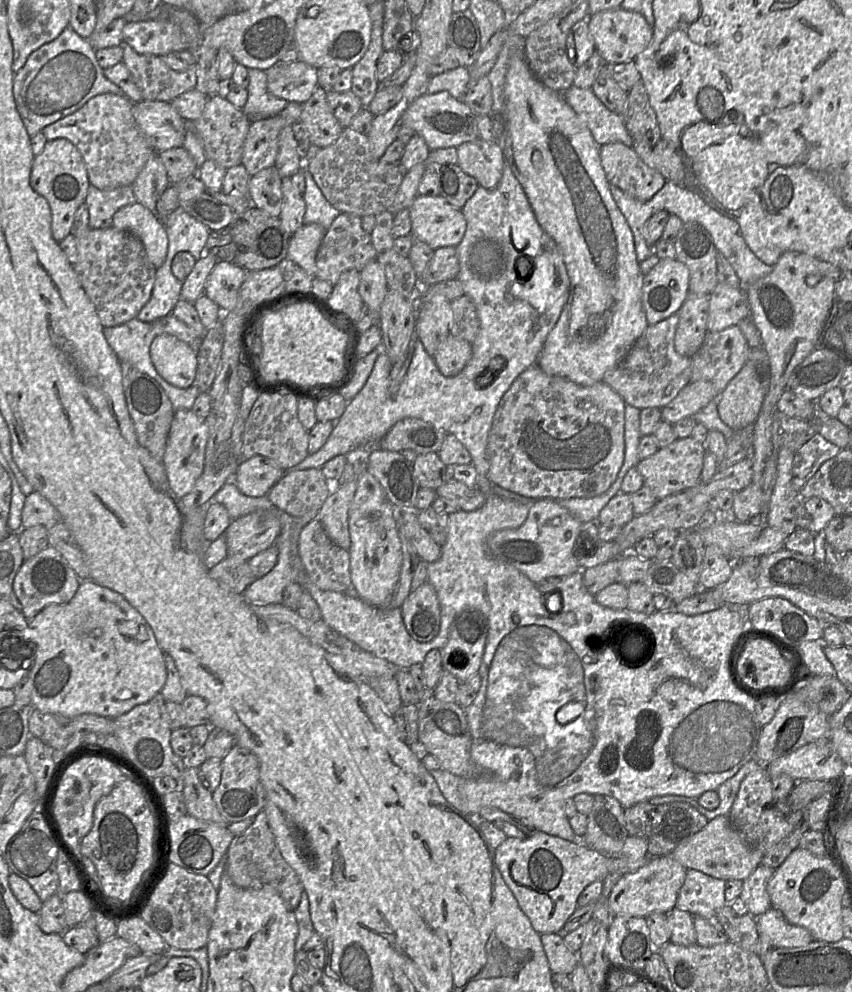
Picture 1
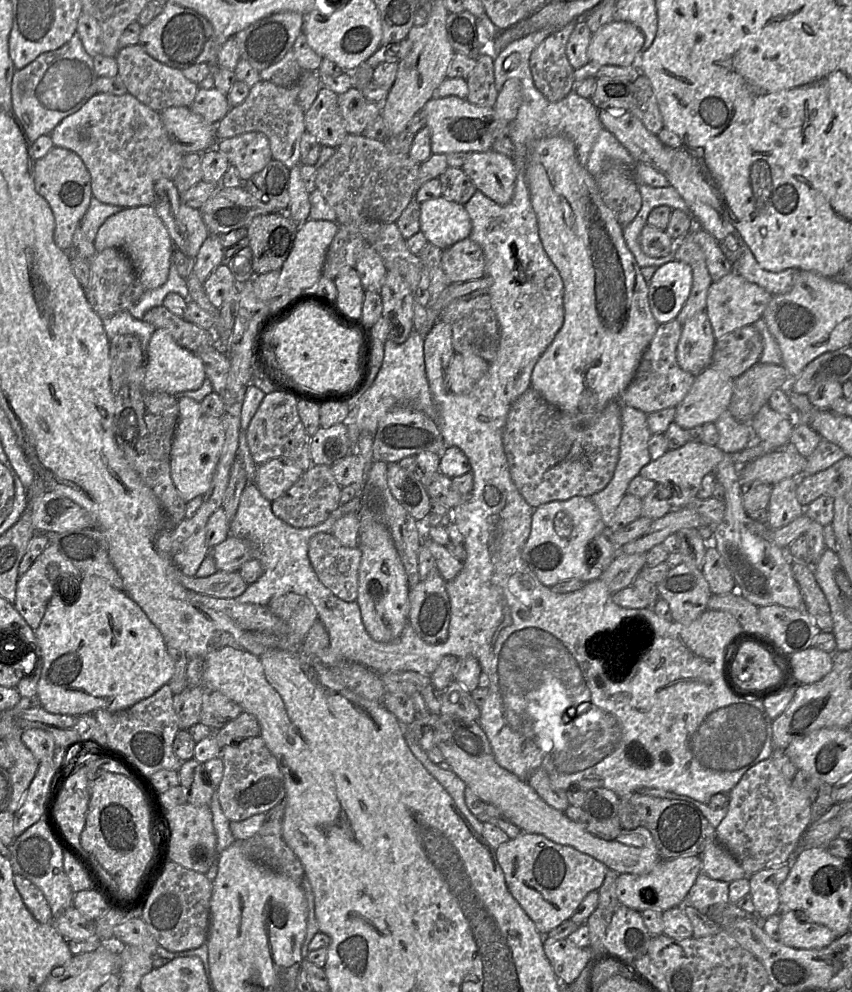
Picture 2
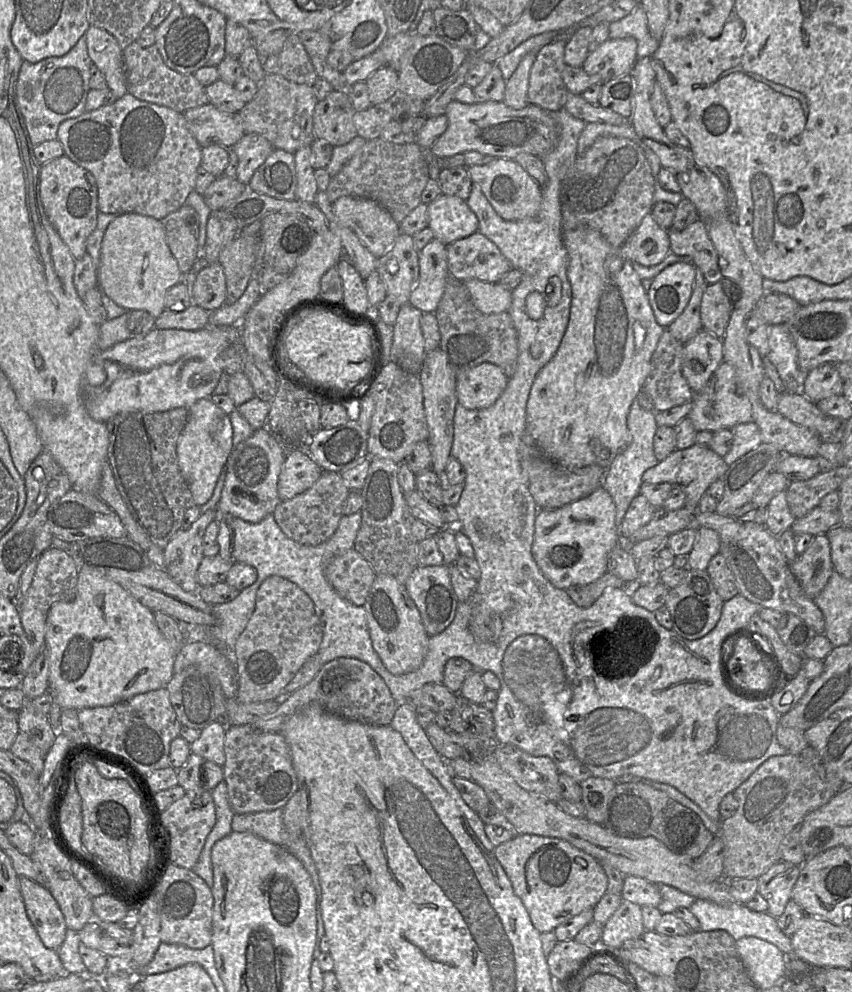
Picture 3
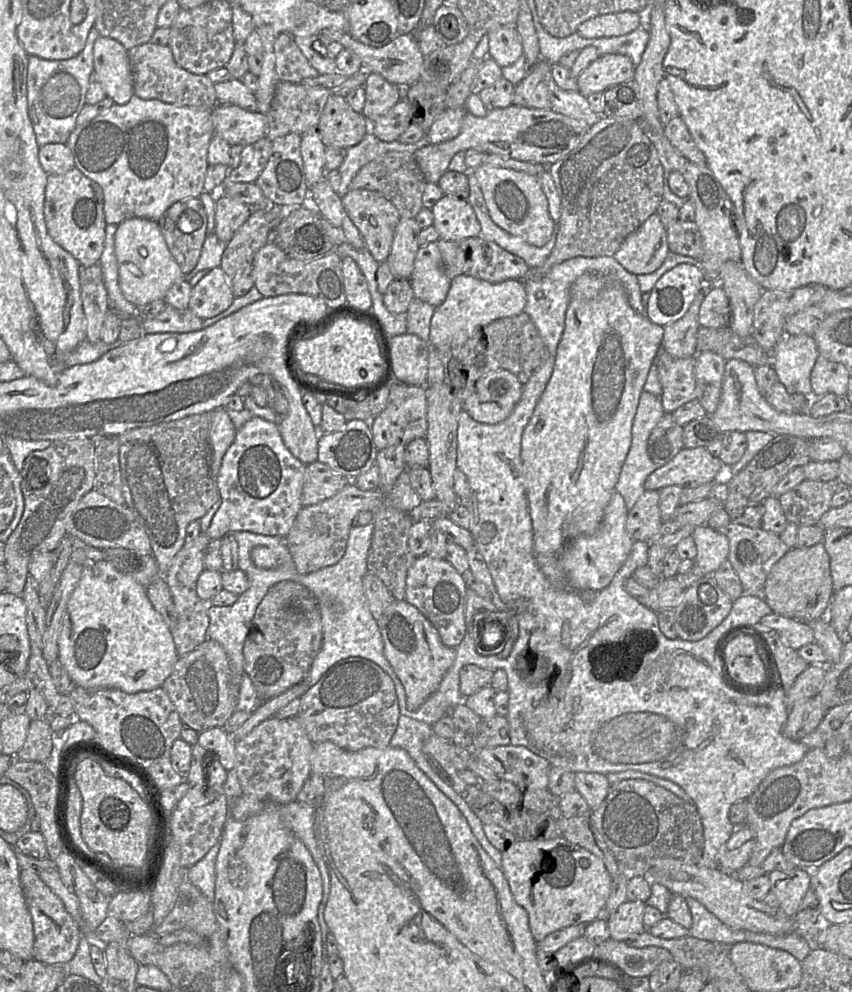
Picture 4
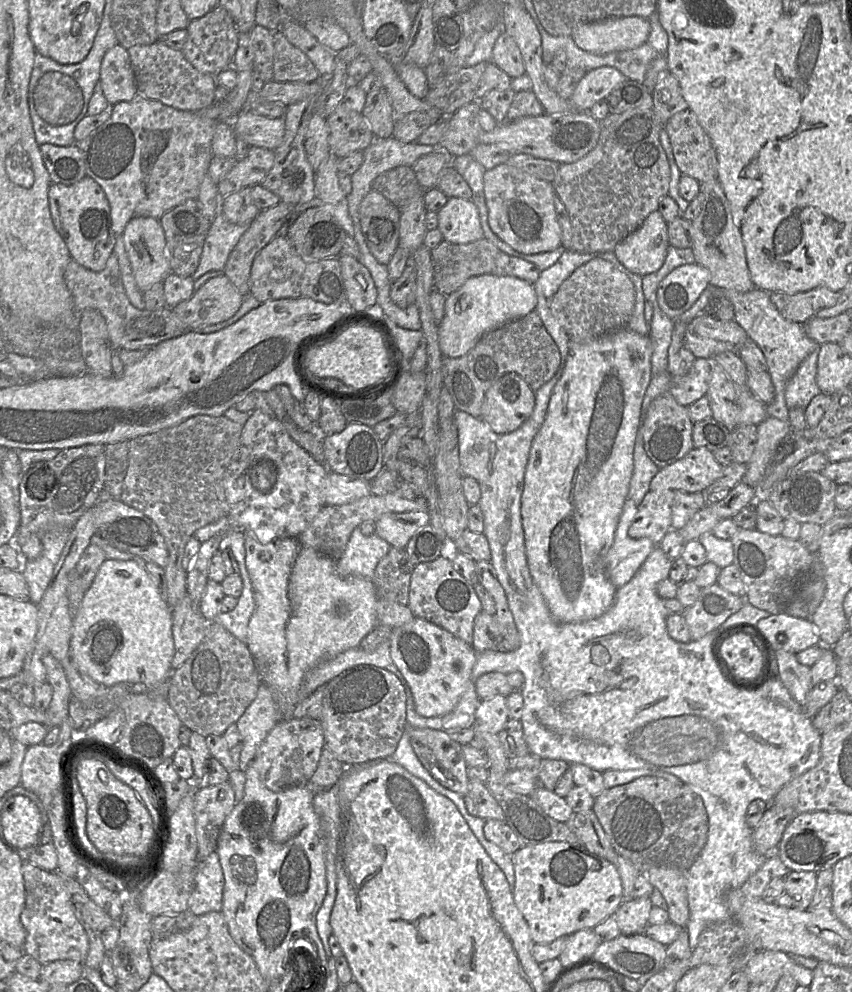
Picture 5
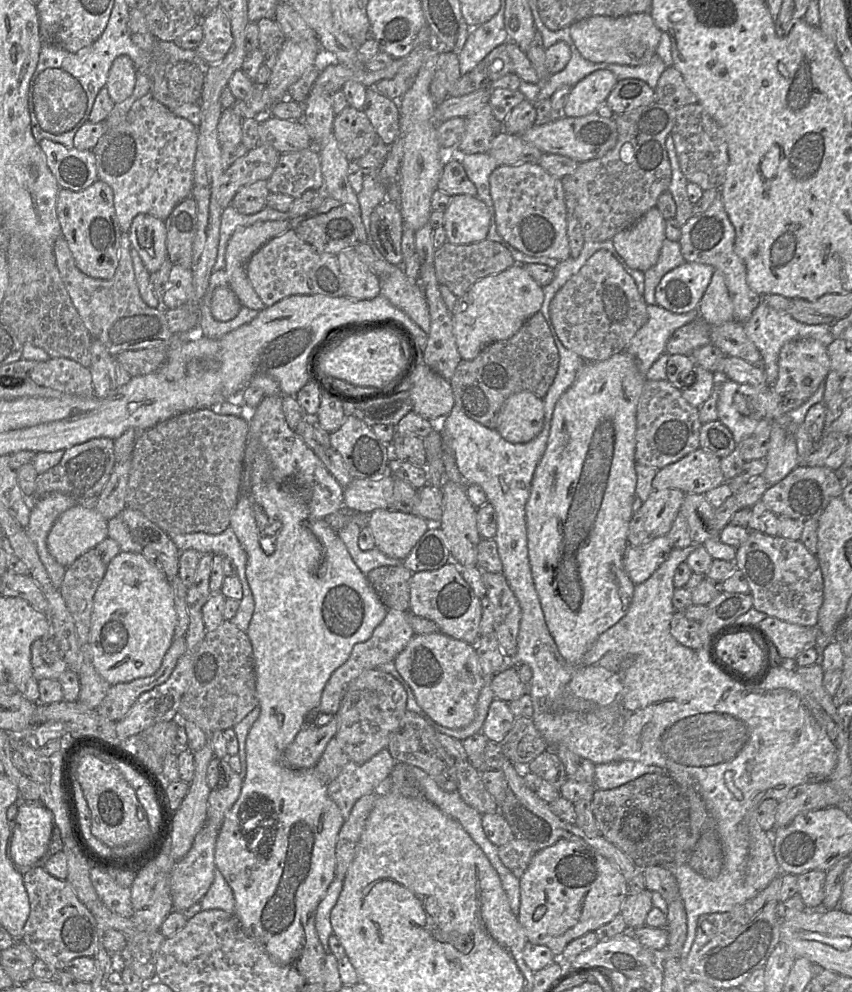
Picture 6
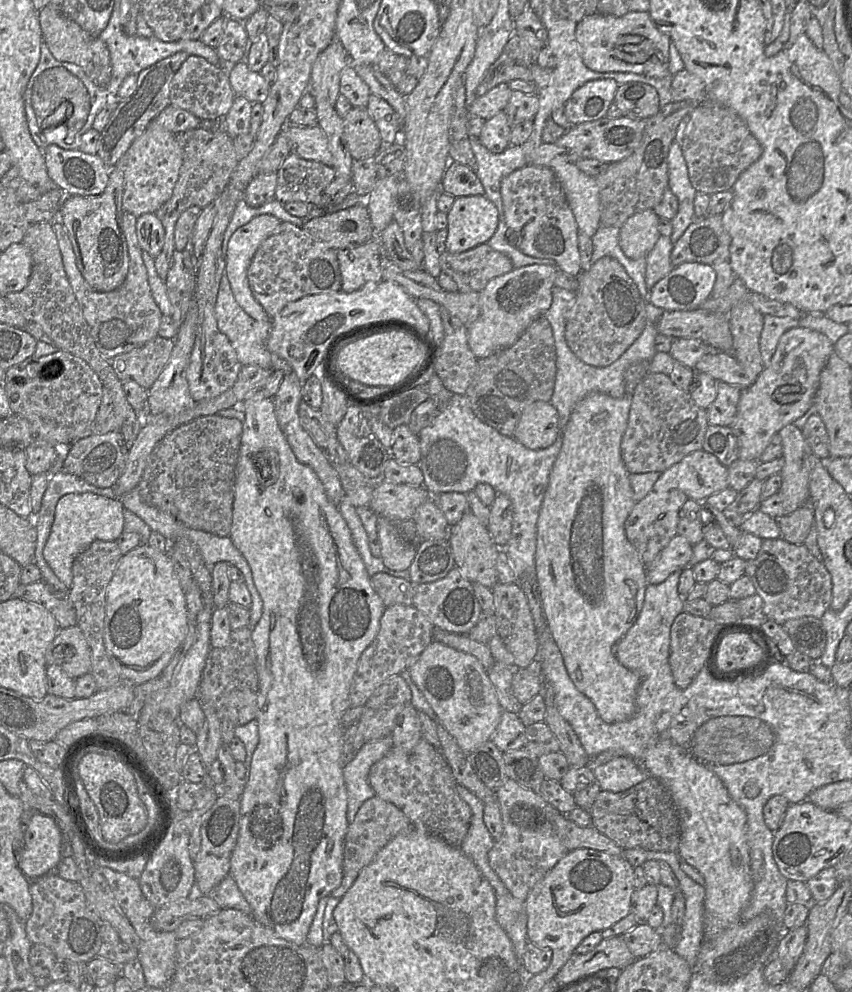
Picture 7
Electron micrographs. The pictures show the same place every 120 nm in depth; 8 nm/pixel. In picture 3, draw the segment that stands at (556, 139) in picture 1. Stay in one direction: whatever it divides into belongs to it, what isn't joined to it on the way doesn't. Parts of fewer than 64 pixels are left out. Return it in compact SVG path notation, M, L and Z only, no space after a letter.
M586 225L573 229L562 230L562 242L568 254L567 275L572 290L570 316L561 343L553 358L538 372L532 384L526 406L526 433L533 440L541 453L551 461L568 468L581 468L598 465L608 469L614 458L629 444L627 417L633 401L642 390L643 384L651 370L651 360L658 341L665 331L654 317L648 293L642 285L639 275L633 268L632 262L626 259L619 248L609 244L595 229Z

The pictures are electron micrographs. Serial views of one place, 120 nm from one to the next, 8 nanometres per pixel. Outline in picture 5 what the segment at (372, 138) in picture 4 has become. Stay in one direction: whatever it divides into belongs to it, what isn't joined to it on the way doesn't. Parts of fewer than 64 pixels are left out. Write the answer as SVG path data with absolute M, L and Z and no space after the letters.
M374 135L370 145L363 151L361 167L351 175L352 190L347 195L351 219L359 219L359 206L372 190L372 183L380 174L398 166L412 167L424 155L439 146L421 144L418 141L402 142L393 137L381 138Z

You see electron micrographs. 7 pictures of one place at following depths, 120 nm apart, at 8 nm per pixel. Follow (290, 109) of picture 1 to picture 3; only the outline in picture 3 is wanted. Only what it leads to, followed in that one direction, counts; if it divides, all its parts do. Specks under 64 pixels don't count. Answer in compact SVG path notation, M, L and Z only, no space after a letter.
M249 132L231 148L239 160L237 180L248 185L255 171L266 161L274 148L262 135Z

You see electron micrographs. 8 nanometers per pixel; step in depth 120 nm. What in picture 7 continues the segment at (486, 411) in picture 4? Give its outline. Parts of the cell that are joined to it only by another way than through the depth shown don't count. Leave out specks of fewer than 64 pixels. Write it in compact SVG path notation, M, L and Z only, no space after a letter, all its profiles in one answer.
M536 401L523 410L513 438L531 450L540 450L551 446L560 435L560 418L555 407Z

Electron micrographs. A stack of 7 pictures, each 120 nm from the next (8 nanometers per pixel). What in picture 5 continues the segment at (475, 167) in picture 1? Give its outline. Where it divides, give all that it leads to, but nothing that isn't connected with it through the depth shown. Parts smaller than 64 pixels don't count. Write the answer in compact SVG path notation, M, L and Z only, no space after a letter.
M504 163L485 172L484 194L492 231L516 251L537 254L561 245L554 205L556 193L551 182Z

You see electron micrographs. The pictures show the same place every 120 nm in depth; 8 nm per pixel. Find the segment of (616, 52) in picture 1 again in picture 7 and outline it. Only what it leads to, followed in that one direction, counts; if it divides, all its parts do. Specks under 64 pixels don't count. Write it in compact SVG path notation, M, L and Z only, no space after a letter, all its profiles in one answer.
M610 78L586 82L573 92L565 104L568 120L577 125L606 117L618 86L619 84Z

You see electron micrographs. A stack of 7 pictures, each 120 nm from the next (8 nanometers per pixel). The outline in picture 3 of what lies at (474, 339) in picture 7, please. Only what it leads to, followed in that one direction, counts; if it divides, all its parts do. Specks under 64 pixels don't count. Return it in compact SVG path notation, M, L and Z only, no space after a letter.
M466 280L467 288L475 307L484 314L498 314L508 311L512 302L512 289L480 280Z

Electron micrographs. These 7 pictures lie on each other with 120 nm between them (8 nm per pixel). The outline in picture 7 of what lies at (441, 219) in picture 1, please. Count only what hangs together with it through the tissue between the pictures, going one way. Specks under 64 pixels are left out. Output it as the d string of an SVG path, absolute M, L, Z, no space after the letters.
M485 195L455 198L447 218L445 251L451 254L487 243L498 226L497 208Z

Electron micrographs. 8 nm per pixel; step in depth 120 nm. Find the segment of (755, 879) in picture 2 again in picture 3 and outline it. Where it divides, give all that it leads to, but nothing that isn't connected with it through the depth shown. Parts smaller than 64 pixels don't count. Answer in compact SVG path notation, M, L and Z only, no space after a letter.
M779 862L760 875L758 891L768 903L767 913L774 918L782 915L791 899L793 887L800 875L801 866Z

